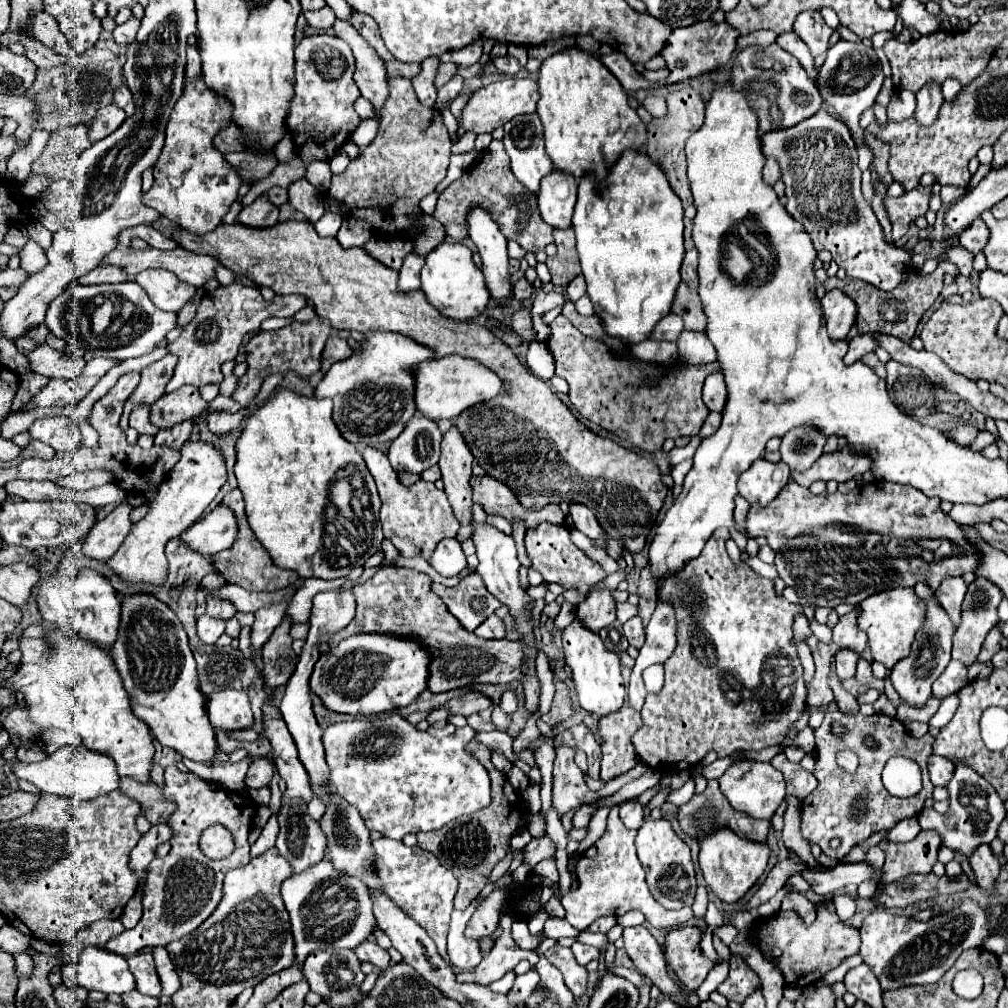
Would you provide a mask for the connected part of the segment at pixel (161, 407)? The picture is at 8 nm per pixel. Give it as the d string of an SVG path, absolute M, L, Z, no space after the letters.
M185 385L173 393L167 393L157 399L151 407L149 421L157 429L171 429L185 419L199 417L207 403L201 399L199 389L195 385Z

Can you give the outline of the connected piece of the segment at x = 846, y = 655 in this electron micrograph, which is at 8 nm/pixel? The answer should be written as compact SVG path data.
M839 649L835 655L835 663L837 663L837 677L839 681L847 681L855 675L855 667L857 667L859 655L855 655L851 649Z

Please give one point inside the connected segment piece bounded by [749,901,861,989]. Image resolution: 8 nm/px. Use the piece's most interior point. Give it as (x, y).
(809, 951)

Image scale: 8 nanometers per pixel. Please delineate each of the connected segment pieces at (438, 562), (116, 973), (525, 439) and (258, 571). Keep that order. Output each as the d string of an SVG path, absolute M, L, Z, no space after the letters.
M445 539L439 541L435 551L429 557L429 565L443 577L453 577L459 571L465 569L465 553L461 551L461 545L457 539Z
M85 947L79 953L77 983L85 989L97 989L101 993L127 993L135 989L133 975L129 973L125 957L101 947Z
M283 221L265 229L251 229L249 225L243 223L233 223L233 225L221 223L217 225L215 231L207 235L195 235L179 227L173 231L173 241L183 249L195 253L215 253L217 259L221 259L221 263L227 269L251 279L259 287L271 287L277 295L287 295L287 293L303 295L307 301L313 303L317 317L327 319L333 329L355 329L359 333L371 329L393 331L407 335L413 341L433 349L435 357L461 355L477 359L479 363L495 371L505 385L505 395L487 401L487 405L475 405L473 409L467 409L465 413L461 413L461 417L455 419L479 465L491 477L505 481L517 493L519 501L525 507L539 509L541 505L551 501L589 505L599 525L611 539L623 543L631 553L639 553L643 549L647 535L655 525L659 509L663 507L667 495L667 487L661 481L659 467L651 459L639 457L637 453L621 447L613 439L597 435L591 429L587 429L569 411L569 407L551 391L551 387L543 383L543 379L535 377L527 367L523 367L517 355L511 351L511 347L505 345L501 339L497 339L487 327L477 325L473 321L455 323L447 319L427 301L421 289L411 293L401 293L397 289L397 271L381 265L379 261L373 261L373 257L369 257L361 247L345 249L339 245L335 237L319 237L309 221Z
M233 489L231 493L227 493L223 497L223 503L229 505L235 511L237 521L239 521L239 533L237 533L237 539L235 539L233 547L217 553L217 557L211 559L213 565L217 567L217 571L227 579L227 583L237 583L237 585L241 585L243 589L249 589L249 591L277 591L277 589L283 589L283 587L295 583L299 579L299 575L291 569L277 567L273 563L273 559L269 557L269 551L263 549L263 545L257 541L251 527L247 525L247 515L245 515L245 505L243 505L241 491Z

